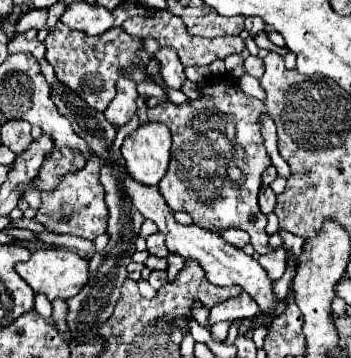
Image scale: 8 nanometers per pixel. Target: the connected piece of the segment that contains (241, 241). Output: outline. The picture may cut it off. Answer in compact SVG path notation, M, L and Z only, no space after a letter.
M229 229L229 231L223 231L221 235L223 235L223 239L225 239L227 243L231 243L231 245L235 245L237 249L253 255L253 245L251 245L251 241L249 241L249 233L247 233L247 231Z

